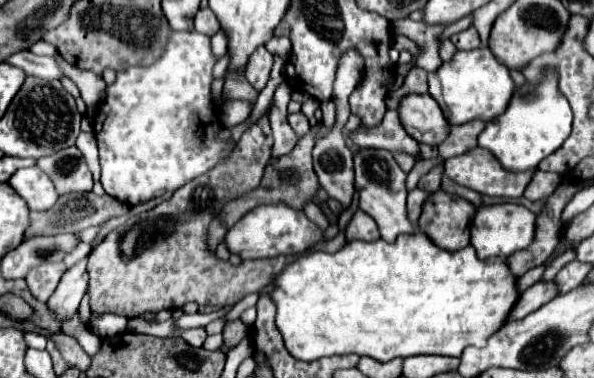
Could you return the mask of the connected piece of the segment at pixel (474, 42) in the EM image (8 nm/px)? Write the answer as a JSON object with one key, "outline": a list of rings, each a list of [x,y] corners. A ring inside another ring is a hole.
{"outline":[[[467,28],[467,30],[459,32],[459,34],[453,34],[451,42],[457,46],[457,50],[475,50],[475,48],[479,48],[481,40],[477,36],[477,30]]]}

